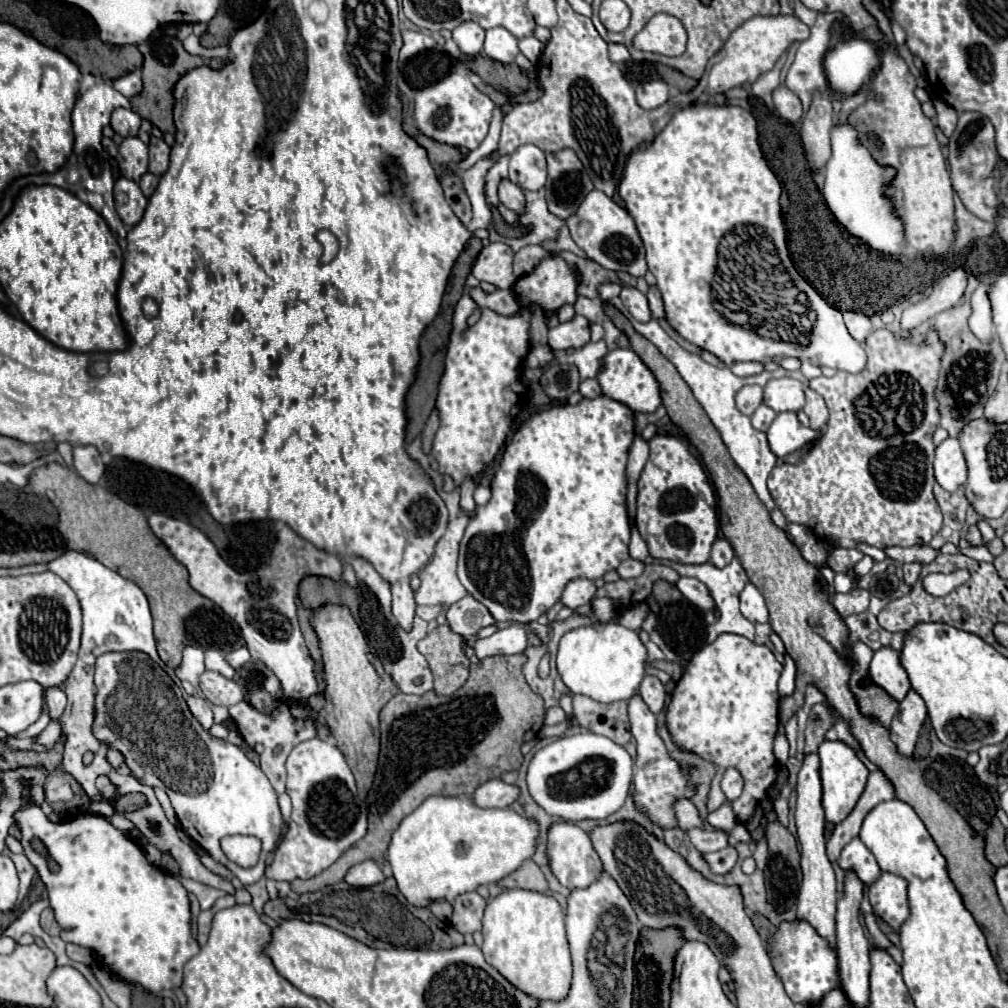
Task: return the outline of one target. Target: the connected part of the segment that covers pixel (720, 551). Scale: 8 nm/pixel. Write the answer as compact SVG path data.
M717 539L715 543L713 543L713 549L711 549L711 563L715 565L715 567L725 567L725 565L729 565L731 563L731 559L735 557L735 553L733 553L733 547L729 545L729 541L727 539Z

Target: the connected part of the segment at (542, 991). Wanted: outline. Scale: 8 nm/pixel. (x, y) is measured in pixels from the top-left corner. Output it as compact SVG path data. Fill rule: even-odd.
M503 889L485 907L485 941L481 947L485 961L517 989L537 997L539 1001L563 999L571 985L571 955L563 917L561 905L549 895L527 889Z

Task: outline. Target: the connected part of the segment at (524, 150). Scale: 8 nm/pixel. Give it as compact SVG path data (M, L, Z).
M521 145L509 157L509 179L523 191L539 191L547 179L545 153L535 145Z

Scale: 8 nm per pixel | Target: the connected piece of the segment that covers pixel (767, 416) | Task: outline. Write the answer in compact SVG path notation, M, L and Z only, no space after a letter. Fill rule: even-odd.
M759 405L757 411L751 415L751 423L753 423L755 429L759 429L759 431L765 433L765 431L769 429L769 425L773 423L775 417L777 417L777 413L775 413L771 407L767 407L767 405Z

